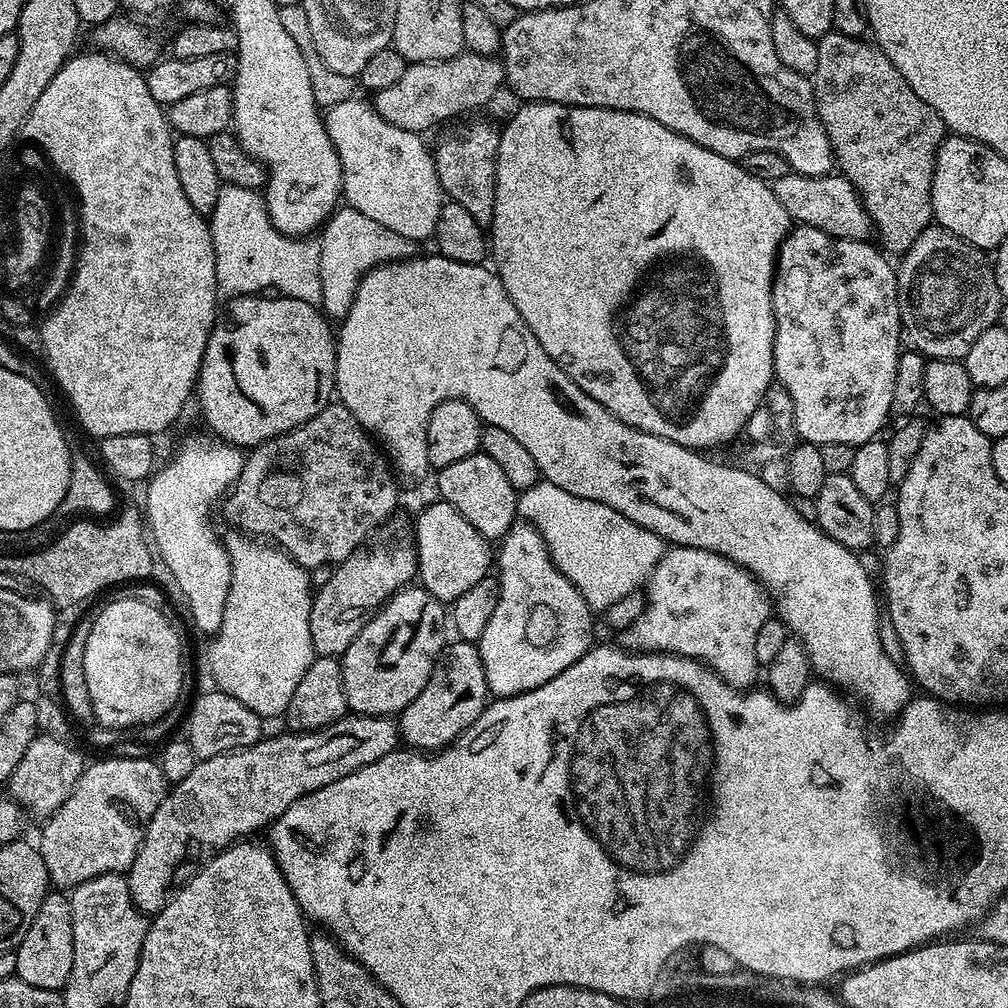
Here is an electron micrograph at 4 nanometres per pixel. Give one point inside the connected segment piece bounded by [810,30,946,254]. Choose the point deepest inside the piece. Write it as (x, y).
(884, 139)

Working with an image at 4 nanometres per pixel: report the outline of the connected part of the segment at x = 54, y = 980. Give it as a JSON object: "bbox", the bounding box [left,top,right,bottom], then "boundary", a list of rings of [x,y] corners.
{"bbox":[14,890,74,990],"boundary":[[[52,890],[44,897],[42,906],[38,906],[38,914],[34,914],[34,922],[30,922],[30,930],[22,938],[22,942],[14,949],[18,958],[16,976],[22,982],[30,982],[30,986],[42,986],[42,990],[63,989],[70,978],[70,970],[74,966],[74,922],[70,910],[70,899],[63,891]]]}

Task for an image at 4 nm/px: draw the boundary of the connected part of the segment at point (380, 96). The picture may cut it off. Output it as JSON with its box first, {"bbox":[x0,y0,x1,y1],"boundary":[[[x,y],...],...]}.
{"bbox":[375,51,505,134],"boundary":[[[462,51],[454,58],[445,60],[431,60],[421,64],[409,63],[406,74],[394,82],[394,86],[386,86],[386,90],[375,93],[375,108],[386,120],[402,130],[412,131],[419,134],[427,134],[435,124],[448,120],[451,116],[460,116],[463,112],[472,112],[483,104],[488,104],[496,96],[496,91],[505,87],[503,63],[496,56],[483,56],[470,51]]]}

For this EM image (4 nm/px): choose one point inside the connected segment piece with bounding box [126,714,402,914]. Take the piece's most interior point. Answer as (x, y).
(224, 799)

